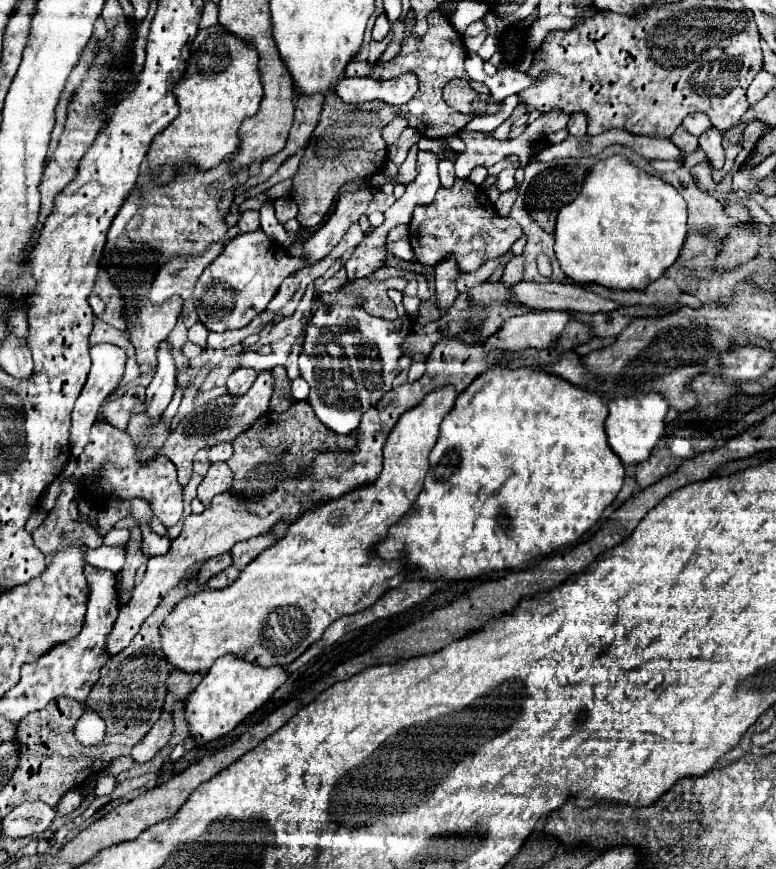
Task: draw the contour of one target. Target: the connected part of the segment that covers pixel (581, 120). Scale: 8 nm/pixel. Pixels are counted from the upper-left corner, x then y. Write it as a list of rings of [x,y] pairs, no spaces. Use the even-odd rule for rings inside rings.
[[[573,113],[571,119],[569,119],[567,129],[569,129],[571,135],[575,135],[575,137],[583,137],[583,135],[587,133],[587,119],[585,119],[585,115],[581,115],[581,113]]]

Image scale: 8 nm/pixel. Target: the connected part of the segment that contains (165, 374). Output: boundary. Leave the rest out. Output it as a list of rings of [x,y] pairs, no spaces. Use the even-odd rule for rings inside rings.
[[[165,339],[161,347],[157,349],[157,371],[147,387],[147,413],[153,417],[153,423],[157,423],[159,415],[165,411],[173,397],[175,389],[175,359],[173,359],[173,347]]]

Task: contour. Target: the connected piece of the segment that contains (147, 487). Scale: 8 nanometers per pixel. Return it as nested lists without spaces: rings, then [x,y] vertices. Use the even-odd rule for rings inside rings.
[[[101,419],[93,425],[89,443],[77,457],[77,469],[73,473],[75,483],[85,499],[95,505],[111,499],[143,499],[151,505],[153,515],[159,517],[165,527],[173,527],[183,513],[183,489],[177,481],[177,469],[163,455],[141,461],[139,451],[141,447],[127,429],[117,429],[107,419]]]

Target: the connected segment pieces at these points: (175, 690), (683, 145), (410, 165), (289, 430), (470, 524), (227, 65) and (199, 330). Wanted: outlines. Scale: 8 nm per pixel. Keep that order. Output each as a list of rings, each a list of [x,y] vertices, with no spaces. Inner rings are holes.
[[[173,669],[167,679],[167,687],[177,699],[185,701],[189,697],[189,693],[201,683],[201,679],[203,679],[203,675],[185,675],[185,671]]]
[[[679,127],[679,129],[675,131],[675,135],[669,137],[669,139],[671,139],[679,149],[683,149],[683,151],[693,151],[693,149],[699,147],[697,137],[693,137],[693,135],[689,135],[687,131],[683,131],[683,127]]]
[[[414,145],[409,149],[409,155],[407,155],[407,159],[405,159],[405,163],[399,167],[399,175],[397,175],[397,181],[401,181],[401,183],[409,183],[409,181],[413,181],[413,177],[417,176],[416,170],[416,159],[417,154],[419,152],[419,148],[417,145]]]
[[[297,401],[285,413],[267,411],[233,441],[233,455],[227,461],[233,471],[231,493],[247,499],[263,497],[277,489],[279,483],[289,479],[301,479],[301,475],[313,465],[313,459],[329,451],[353,451],[357,447],[355,435],[337,435],[329,431],[313,413],[307,401]]]
[[[493,367],[493,371],[485,371],[485,375],[479,375],[455,401],[455,407],[447,413],[447,417],[441,423],[441,433],[437,439],[435,449],[429,455],[431,469],[425,477],[425,487],[421,495],[417,497],[413,509],[409,515],[397,523],[387,535],[383,543],[377,545],[377,555],[381,559],[399,559],[405,555],[409,561],[409,567],[419,567],[421,577],[431,577],[431,579],[485,579],[492,573],[500,573],[505,570],[522,570],[537,555],[547,555],[555,551],[557,547],[575,543],[587,529],[591,529],[603,515],[605,507],[613,503],[617,497],[623,479],[625,479],[625,465],[617,459],[613,449],[607,443],[605,435],[605,415],[607,413],[607,403],[601,399],[601,395],[575,387],[565,379],[557,379],[557,375],[549,375],[547,371],[541,371],[539,367],[519,367],[519,369],[509,369],[509,367]]]
[[[219,23],[207,29],[199,29],[193,45],[191,45],[191,59],[185,71],[185,77],[175,85],[173,93],[179,101],[179,115],[175,117],[165,131],[161,131],[147,153],[147,161],[153,173],[159,173],[161,183],[169,183],[173,177],[173,165],[181,163],[183,159],[193,161],[199,169],[217,167],[223,159],[227,159],[239,147],[239,127],[243,119],[253,117],[261,103],[261,73],[257,67],[257,51],[249,47],[249,43],[241,43],[237,35],[225,31]]]
[[[197,321],[191,329],[189,329],[189,341],[193,341],[193,343],[197,343],[197,345],[201,345],[201,347],[205,347],[205,341],[207,341],[207,327],[201,323],[201,321]]]

